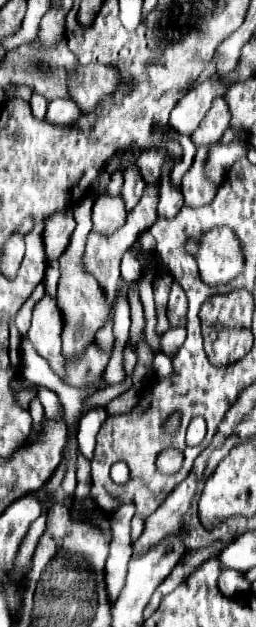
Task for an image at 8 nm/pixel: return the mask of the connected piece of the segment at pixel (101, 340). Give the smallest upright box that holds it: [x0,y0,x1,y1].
[96,312,114,354]

